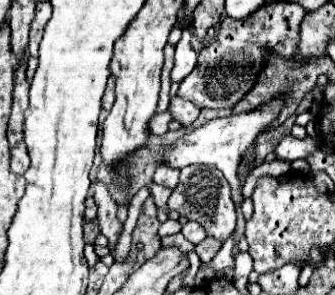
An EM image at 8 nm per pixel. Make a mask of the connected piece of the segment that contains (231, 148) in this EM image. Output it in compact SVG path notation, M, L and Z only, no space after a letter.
M275 95L275 99L259 105L253 111L247 113L239 113L239 115L229 115L229 117L221 117L221 119L213 119L207 125L187 133L183 139L179 139L175 143L175 147L171 151L163 153L163 161L171 167L183 169L187 165L209 165L209 167L217 167L219 171L223 171L225 179L231 185L233 191L233 199L235 205L239 205L243 201L242 192L237 181L237 167L241 163L241 157L245 155L245 151L253 145L253 141L271 127L271 123L279 117L279 113L283 111L285 103L287 103L289 95Z

